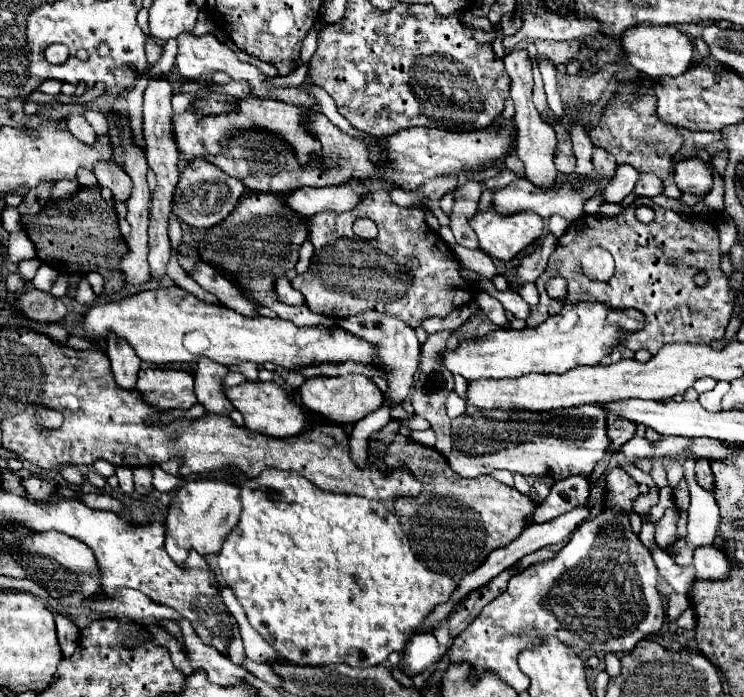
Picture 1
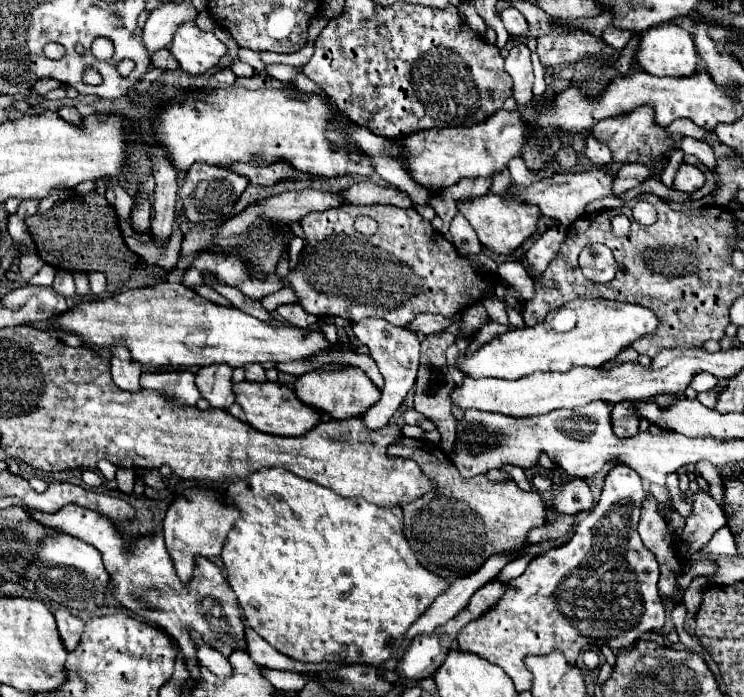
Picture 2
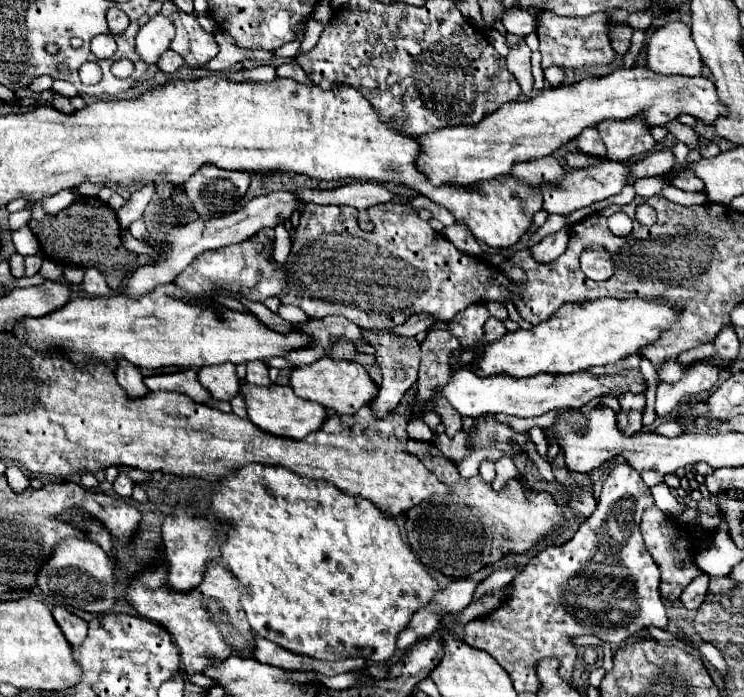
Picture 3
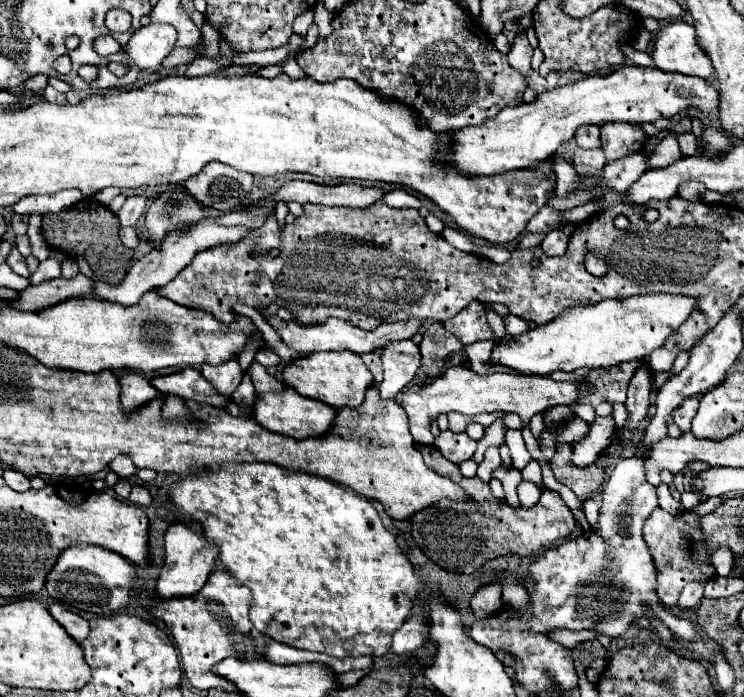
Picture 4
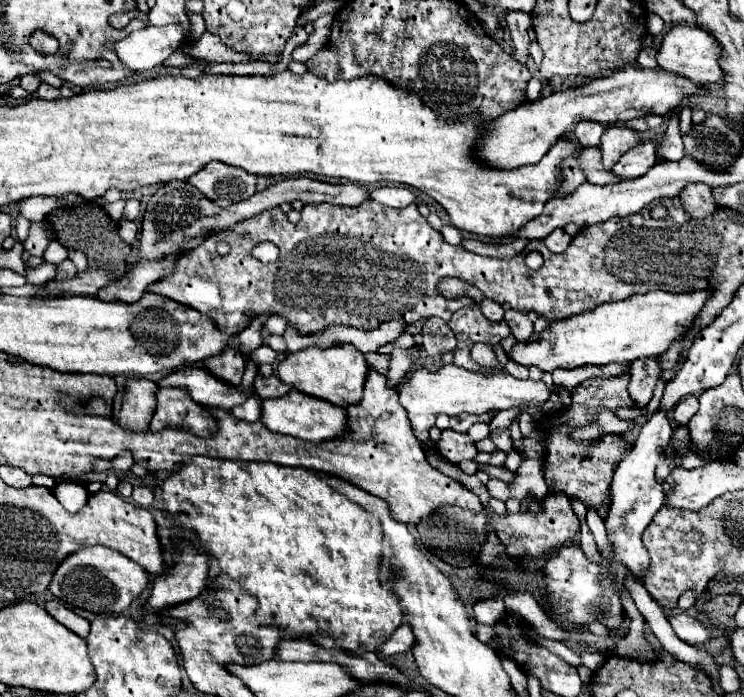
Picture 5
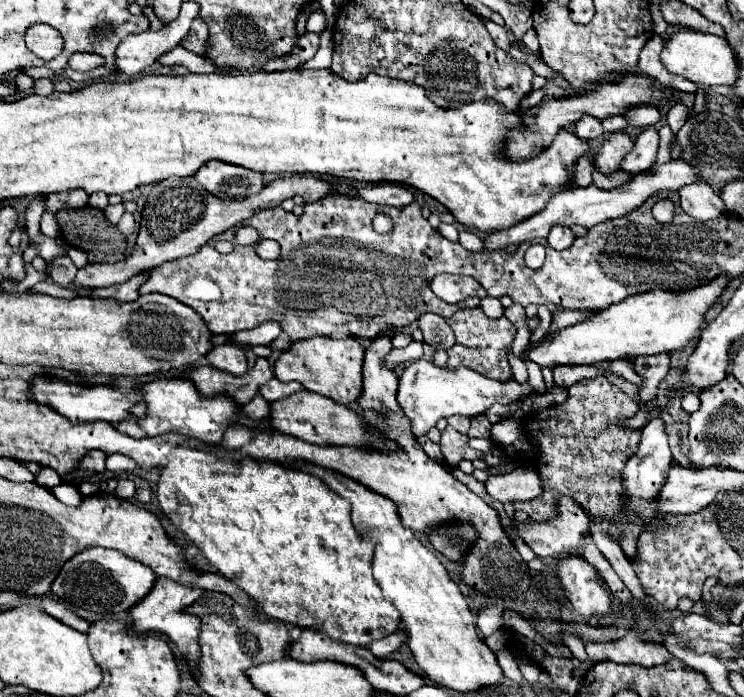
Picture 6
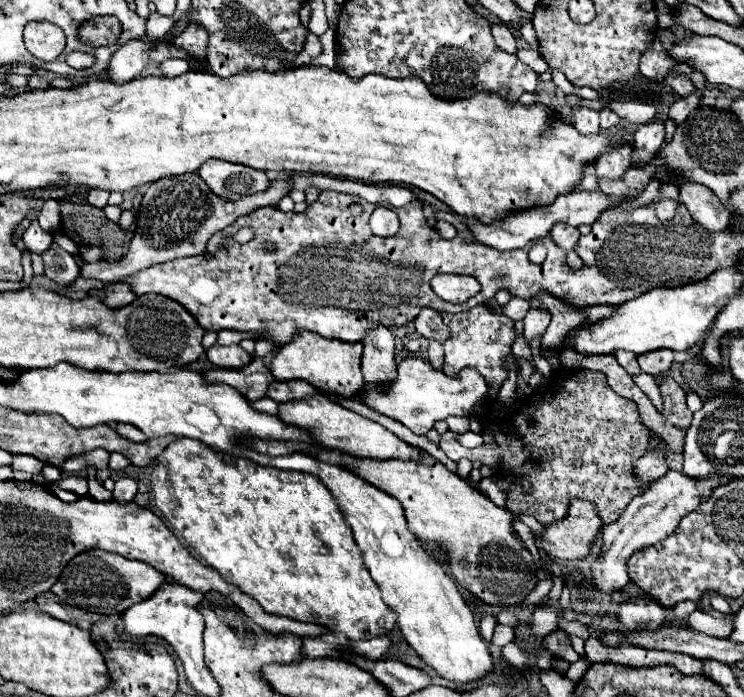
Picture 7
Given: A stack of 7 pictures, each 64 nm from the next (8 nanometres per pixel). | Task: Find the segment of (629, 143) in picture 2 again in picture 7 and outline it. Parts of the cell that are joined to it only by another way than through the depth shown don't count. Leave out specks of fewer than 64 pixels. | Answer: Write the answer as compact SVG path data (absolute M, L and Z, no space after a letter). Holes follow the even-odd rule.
M624 146L618 148L616 152L610 152L608 156L602 156L594 168L596 168L596 178L598 180L620 180L620 176L624 176L624 172L630 168L630 156L632 156L632 148Z

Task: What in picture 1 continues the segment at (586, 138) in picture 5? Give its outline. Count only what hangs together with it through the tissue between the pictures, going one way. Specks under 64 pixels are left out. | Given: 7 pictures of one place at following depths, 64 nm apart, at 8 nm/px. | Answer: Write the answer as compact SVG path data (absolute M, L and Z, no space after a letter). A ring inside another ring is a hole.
M594 146L594 154L592 154L592 164L594 164L594 170L598 176L602 178L610 178L614 176L614 170L616 170L616 158L612 154L608 154L604 148L600 146Z

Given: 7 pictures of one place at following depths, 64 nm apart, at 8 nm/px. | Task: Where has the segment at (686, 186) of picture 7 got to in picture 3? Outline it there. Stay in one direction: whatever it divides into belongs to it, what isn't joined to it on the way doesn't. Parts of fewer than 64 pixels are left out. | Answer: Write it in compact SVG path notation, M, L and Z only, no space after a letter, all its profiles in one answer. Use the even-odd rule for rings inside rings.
M684 172L684 176L676 178L674 180L674 186L680 188L680 190L686 190L686 192L696 192L696 190L704 190L704 182L696 176L692 176L690 172Z

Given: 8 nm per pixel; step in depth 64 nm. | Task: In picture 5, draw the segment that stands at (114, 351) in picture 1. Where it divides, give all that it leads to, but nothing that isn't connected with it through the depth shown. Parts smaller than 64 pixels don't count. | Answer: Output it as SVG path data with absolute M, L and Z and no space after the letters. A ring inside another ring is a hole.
M128 378L126 394L118 414L118 424L132 432L148 432L148 420L152 416L152 388L158 388L146 378Z

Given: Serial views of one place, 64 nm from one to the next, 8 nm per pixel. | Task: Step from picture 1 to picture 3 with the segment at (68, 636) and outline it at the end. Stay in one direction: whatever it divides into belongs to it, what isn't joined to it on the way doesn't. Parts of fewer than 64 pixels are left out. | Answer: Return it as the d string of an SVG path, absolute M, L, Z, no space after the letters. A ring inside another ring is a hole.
M65 606L55 607L54 610L52 610L52 614L54 614L54 619L58 622L58 626L62 628L66 640L68 640L72 646L78 646L80 640L82 640L82 638L86 636L86 632L88 632L88 624L86 624L82 618L74 616Z

